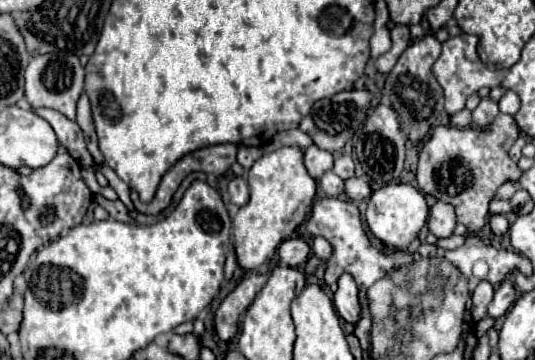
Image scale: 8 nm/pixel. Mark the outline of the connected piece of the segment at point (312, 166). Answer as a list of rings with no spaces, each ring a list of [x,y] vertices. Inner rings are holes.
[[[310,146],[310,148],[306,148],[304,162],[306,162],[310,176],[314,180],[320,180],[324,172],[330,172],[334,168],[334,154],[330,154],[328,150],[322,150],[318,146]]]

